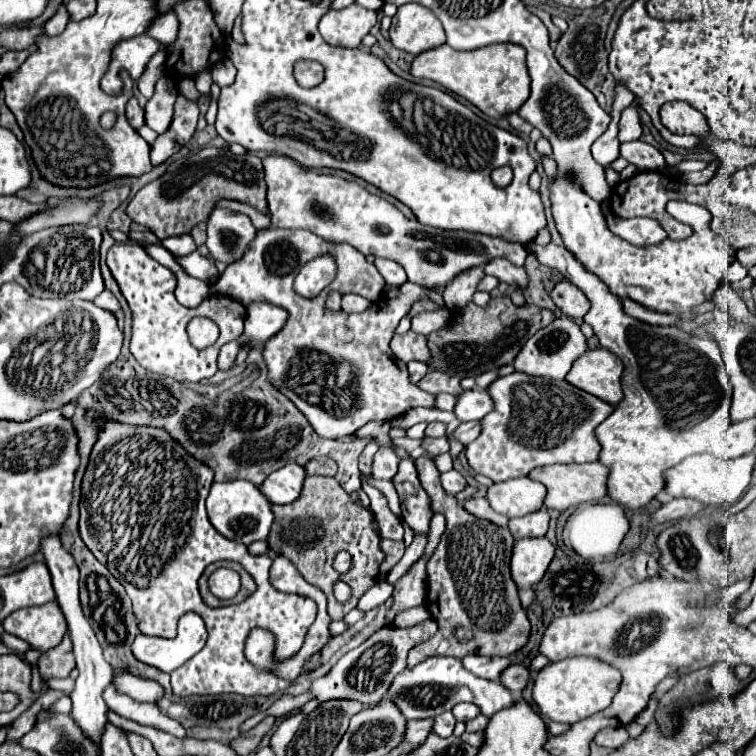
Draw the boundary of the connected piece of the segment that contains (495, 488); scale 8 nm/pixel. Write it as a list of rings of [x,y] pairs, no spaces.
[[[513,478],[507,482],[497,482],[489,488],[487,500],[491,508],[509,518],[537,512],[543,506],[547,488],[531,478]]]

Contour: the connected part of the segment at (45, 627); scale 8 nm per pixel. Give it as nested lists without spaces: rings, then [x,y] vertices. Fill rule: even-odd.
[[[55,600],[43,606],[31,606],[13,612],[3,622],[3,630],[25,640],[31,648],[41,652],[51,650],[67,632],[67,622]]]

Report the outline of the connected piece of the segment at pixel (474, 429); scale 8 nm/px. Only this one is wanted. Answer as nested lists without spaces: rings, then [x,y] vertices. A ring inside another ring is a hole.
[[[465,422],[465,424],[461,424],[459,428],[457,428],[457,432],[455,432],[455,436],[467,446],[469,442],[473,442],[477,436],[481,434],[481,422]]]

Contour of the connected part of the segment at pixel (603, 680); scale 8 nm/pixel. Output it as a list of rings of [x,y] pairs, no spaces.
[[[573,656],[561,662],[551,662],[545,666],[533,682],[533,700],[539,706],[539,712],[555,722],[575,724],[585,720],[601,710],[605,710],[621,684],[621,672],[611,664],[591,658],[591,656]]]

